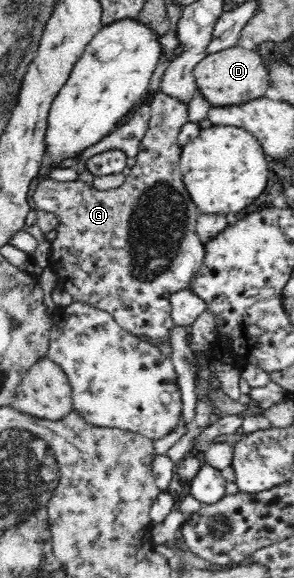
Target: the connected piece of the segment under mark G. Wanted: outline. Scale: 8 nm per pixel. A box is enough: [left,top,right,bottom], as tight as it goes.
[31,92,206,340]

